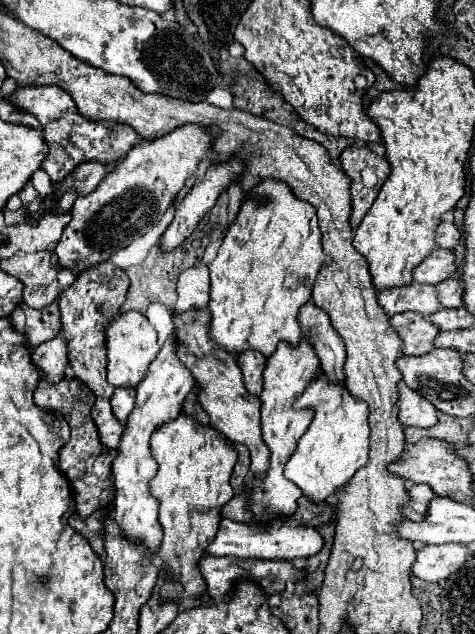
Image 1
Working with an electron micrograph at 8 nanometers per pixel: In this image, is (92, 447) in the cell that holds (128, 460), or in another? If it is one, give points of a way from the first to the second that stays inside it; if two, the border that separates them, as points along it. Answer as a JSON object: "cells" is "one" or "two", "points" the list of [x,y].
{"cells":"two","points":[[112,506],[112,503],[115,501],[116,494],[115,481],[112,477],[112,465],[115,461],[115,458],[119,457],[118,448]]}

